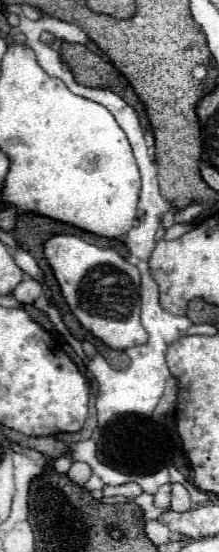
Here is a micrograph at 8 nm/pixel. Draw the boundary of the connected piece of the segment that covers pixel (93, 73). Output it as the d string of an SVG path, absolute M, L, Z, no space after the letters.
M62 42L60 56L70 66L78 84L90 86L90 88L114 90L118 96L130 102L130 106L134 106L136 112L144 118L144 106L134 94L134 90L130 88L130 84L126 82L126 78L100 54L92 52L88 46L82 46L82 44Z

